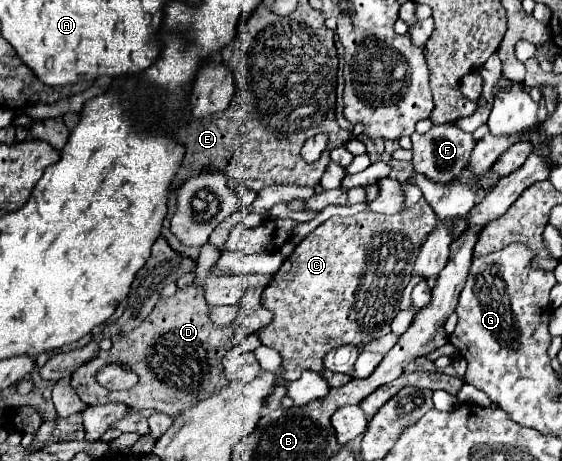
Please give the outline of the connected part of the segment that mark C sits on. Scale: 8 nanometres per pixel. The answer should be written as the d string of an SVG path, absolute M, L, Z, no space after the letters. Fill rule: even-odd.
M421 199L413 207L405 207L395 215L365 211L351 219L331 217L295 247L295 251L285 259L273 281L263 291L263 305L271 309L275 317L265 329L257 333L263 345L281 353L285 381L295 381L295 377L301 377L305 369L323 371L321 359L325 357L325 351L345 343L361 349L365 343L391 331L391 321L399 313L401 293L411 279L413 259L417 255L415 249L425 243L435 225L437 217L433 209Z

